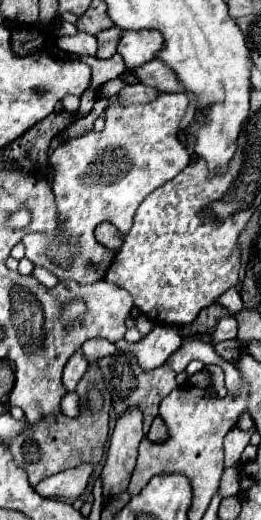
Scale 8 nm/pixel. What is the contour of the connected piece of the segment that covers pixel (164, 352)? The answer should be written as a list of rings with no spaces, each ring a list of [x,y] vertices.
[[[155,325],[155,329],[139,343],[128,343],[121,339],[115,343],[121,351],[135,351],[143,369],[155,369],[167,361],[167,357],[181,345],[181,335],[175,327]]]

